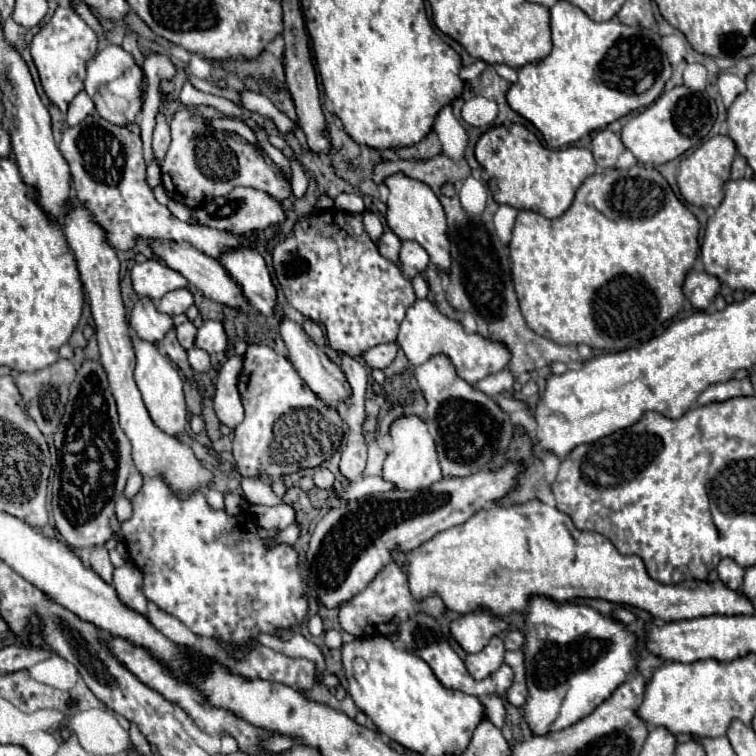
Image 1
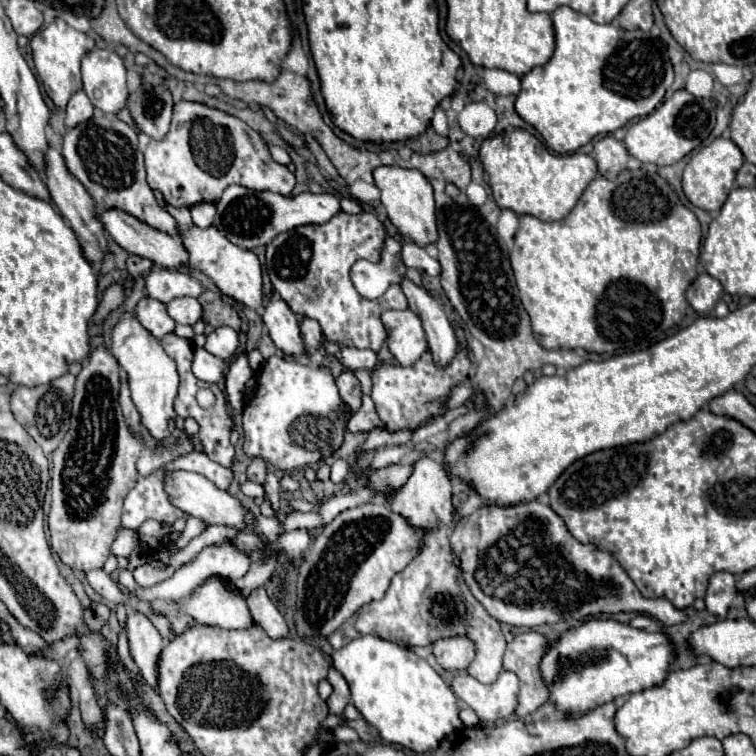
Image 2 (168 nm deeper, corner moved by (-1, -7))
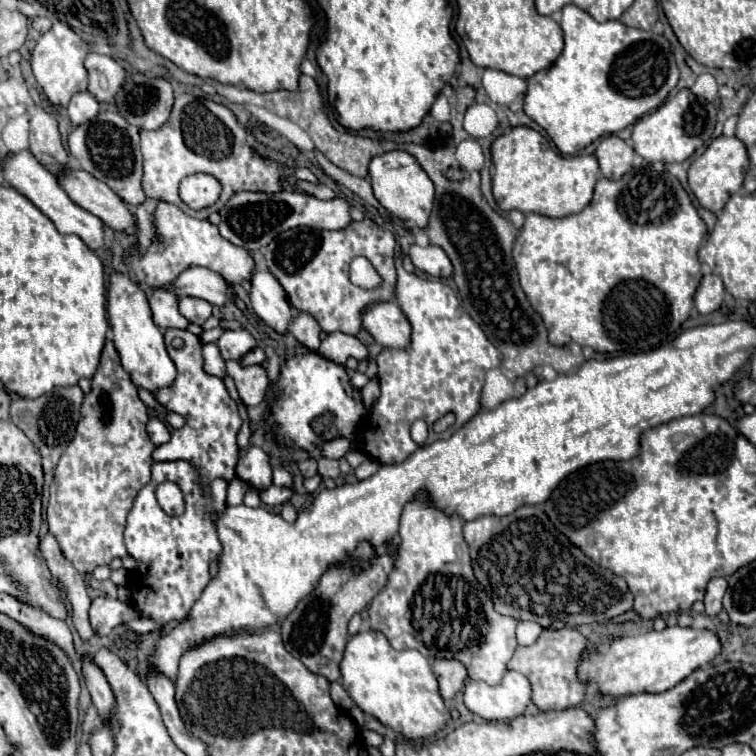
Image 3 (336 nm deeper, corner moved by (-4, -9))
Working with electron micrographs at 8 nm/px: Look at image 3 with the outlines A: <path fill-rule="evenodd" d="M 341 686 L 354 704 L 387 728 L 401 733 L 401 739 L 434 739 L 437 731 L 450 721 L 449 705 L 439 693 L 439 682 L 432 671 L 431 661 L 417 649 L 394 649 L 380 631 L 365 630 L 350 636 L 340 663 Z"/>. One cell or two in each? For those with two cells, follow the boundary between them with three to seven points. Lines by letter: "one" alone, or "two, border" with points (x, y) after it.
A: one

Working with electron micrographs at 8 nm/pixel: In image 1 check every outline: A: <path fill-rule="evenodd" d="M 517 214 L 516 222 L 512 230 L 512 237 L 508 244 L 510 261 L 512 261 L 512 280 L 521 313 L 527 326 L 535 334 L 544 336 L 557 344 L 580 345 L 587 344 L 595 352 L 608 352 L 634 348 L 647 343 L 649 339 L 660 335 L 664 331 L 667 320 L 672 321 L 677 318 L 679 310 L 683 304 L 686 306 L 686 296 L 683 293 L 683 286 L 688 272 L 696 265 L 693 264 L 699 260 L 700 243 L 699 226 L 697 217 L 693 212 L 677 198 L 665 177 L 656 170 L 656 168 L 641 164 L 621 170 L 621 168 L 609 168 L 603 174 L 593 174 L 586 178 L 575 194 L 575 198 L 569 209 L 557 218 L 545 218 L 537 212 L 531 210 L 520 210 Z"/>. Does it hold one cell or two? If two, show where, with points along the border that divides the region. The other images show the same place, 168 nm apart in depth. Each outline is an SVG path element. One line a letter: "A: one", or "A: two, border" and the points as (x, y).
A: one

